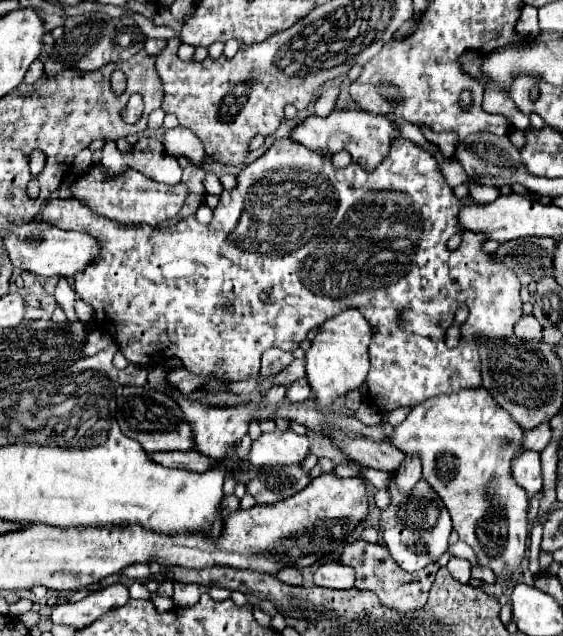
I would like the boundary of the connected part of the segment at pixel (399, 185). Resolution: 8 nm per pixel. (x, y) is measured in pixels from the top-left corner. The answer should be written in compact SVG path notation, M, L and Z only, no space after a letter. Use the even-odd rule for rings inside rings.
M279 138L275 144L255 162L247 164L241 174L239 174L239 186L235 190L225 190L217 208L213 210L213 222L207 226L201 226L195 216L189 216L173 226L147 226L147 224L119 224L107 218L101 218L87 210L85 206L79 204L79 200L61 200L53 198L47 200L45 204L45 214L43 220L61 228L61 230L85 230L91 236L95 236L99 242L103 242L103 256L95 260L87 270L83 270L75 278L75 290L83 302L87 302L95 310L95 324L99 330L107 332L113 342L119 346L123 356L137 366L153 366L157 362L163 362L167 358L181 358L183 368L187 368L193 374L209 376L217 372L217 376L223 376L229 380L247 380L247 378L257 378L259 374L259 364L261 364L261 354L269 348L279 348L287 352L295 352L301 342L307 338L307 332L313 330L313 314L315 314L315 324L323 324L327 320L325 314L339 314L339 310L345 308L357 308L371 326L379 326L377 334L369 346L369 356L371 356L371 370L367 376L367 392L373 404L381 412L391 412L401 406L417 406L433 396L441 394L457 394L467 388L479 388L481 386L481 338L507 338L513 334L515 324L523 318L523 302L519 298L521 284L515 276L513 270L505 268L503 264L491 262L487 254L481 252L481 244L485 242L485 236L463 232L461 246L457 250L447 248L447 240L455 234L461 232L457 224L457 214L459 214L461 202L453 196L453 190L447 186L443 180L439 166L435 158L421 148L417 148L413 142L405 138L397 138L393 142L393 148L389 156L383 160L383 164L373 170L365 172L357 164L349 164L347 168L335 168L327 158L321 154L307 150L303 144L297 144L291 138ZM465 304L469 308L469 318L461 324L461 344L453 350L445 346L445 330L453 324L455 314L459 306Z

